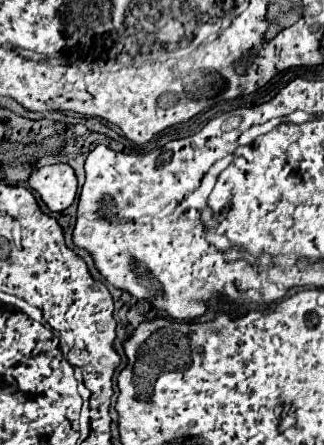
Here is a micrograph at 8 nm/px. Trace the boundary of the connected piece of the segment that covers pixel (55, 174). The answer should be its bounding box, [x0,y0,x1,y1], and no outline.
[28,164,78,212]

